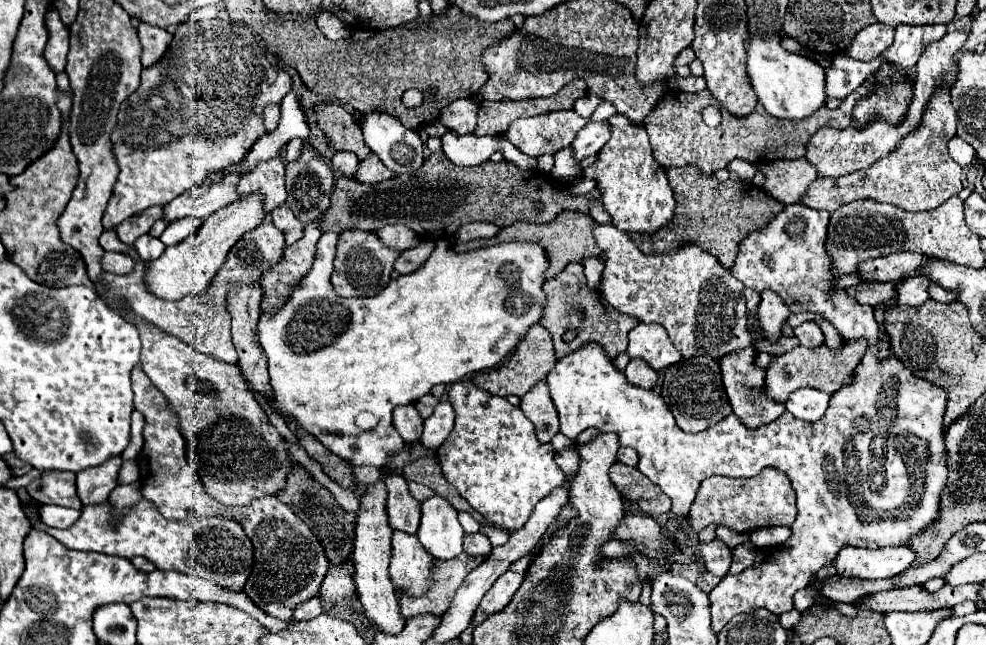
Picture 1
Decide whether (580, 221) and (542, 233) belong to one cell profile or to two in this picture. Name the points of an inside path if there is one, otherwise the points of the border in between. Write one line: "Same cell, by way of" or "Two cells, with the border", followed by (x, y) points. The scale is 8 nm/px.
Same cell, by way of (577, 221)

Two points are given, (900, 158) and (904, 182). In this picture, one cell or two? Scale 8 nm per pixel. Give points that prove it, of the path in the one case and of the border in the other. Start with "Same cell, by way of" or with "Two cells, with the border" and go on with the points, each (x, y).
Same cell, by way of (900, 180)

